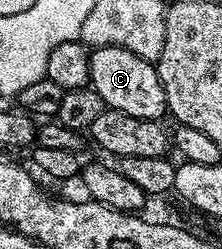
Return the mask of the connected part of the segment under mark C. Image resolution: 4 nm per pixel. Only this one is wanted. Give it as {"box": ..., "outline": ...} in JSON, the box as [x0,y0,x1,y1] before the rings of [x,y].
{"box":[90,46,168,121],"outline":[[[107,46],[91,52],[90,87],[103,99],[107,108],[133,114],[133,118],[162,121],[168,115],[167,99],[161,86],[158,67],[152,61],[124,48]]]}

